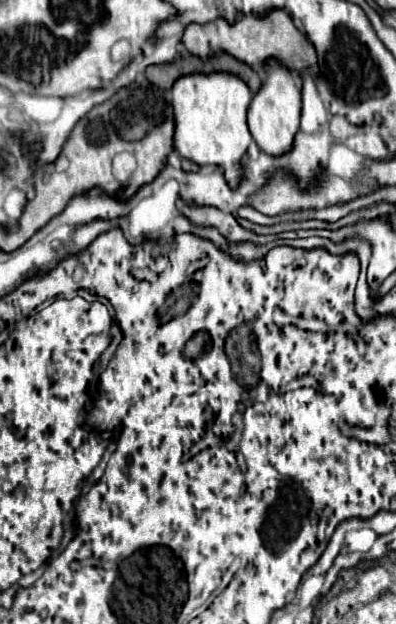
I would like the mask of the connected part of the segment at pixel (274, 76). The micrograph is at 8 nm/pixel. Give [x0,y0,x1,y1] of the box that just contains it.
[247,59,301,155]

